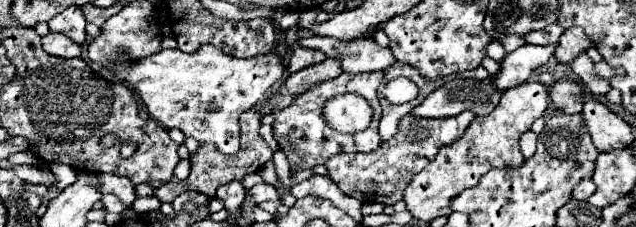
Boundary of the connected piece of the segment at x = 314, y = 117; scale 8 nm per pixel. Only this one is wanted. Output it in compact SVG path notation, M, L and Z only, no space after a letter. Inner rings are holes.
M371 71L371 73L341 73L335 79L321 81L317 85L311 85L305 93L299 93L293 103L285 109L275 109L271 115L275 117L273 123L273 137L279 143L279 149L287 155L291 163L291 175L295 175L301 169L311 169L317 165L325 165L333 155L337 153L371 153L381 145L381 137L377 133L377 125L381 119L381 103L379 103L379 85L383 83L385 73L383 71ZM341 93L357 93L367 99L367 103L373 107L373 121L365 131L359 133L339 133L331 129L325 123L323 107L325 103Z

